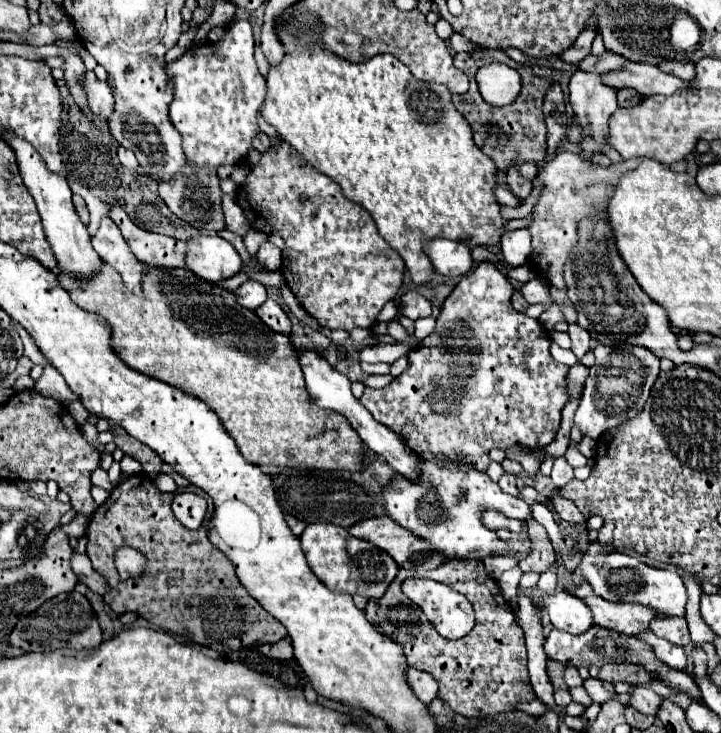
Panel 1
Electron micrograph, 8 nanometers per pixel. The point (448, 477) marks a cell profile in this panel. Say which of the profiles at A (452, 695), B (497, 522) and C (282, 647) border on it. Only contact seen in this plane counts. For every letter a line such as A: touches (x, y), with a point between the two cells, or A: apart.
A: touches (467, 558)
B: touches (499, 512)
C: apart

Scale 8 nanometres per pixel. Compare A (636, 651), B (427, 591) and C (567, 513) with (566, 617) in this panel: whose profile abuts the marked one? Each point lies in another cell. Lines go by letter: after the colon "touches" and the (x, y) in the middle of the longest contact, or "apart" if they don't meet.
A: touches (571, 633)
B: apart
C: apart

